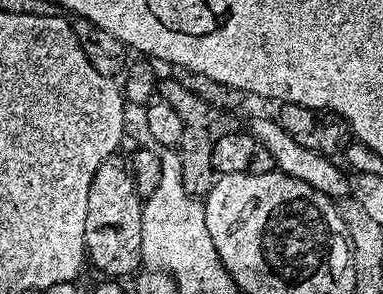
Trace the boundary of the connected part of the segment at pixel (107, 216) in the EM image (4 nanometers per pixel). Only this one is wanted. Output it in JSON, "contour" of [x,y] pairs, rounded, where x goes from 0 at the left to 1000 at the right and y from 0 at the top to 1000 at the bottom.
{"contour":[[[285,537],[245,592],[225,687],[225,769],[219,772],[219,850],[225,884],[272,946],[342,942],[371,912],[371,755],[376,701],[366,663],[350,646],[345,592],[303,537]]]}

